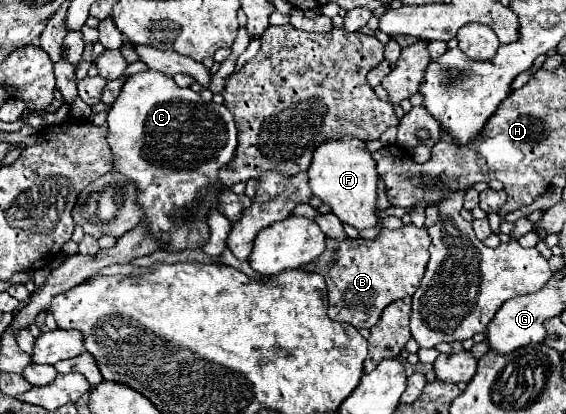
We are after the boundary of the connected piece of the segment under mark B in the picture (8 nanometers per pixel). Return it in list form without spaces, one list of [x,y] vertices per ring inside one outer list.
[[[403,225],[401,229],[389,231],[381,229],[381,233],[375,239],[345,239],[345,241],[335,241],[327,239],[327,249],[323,255],[313,259],[305,269],[321,273],[327,283],[327,301],[329,301],[329,317],[335,321],[343,321],[353,325],[355,329],[371,329],[377,323],[377,317],[381,311],[407,295],[413,295],[419,287],[419,281],[425,273],[427,261],[429,261],[429,245],[431,237],[427,233],[427,227],[419,229],[415,225]]]

